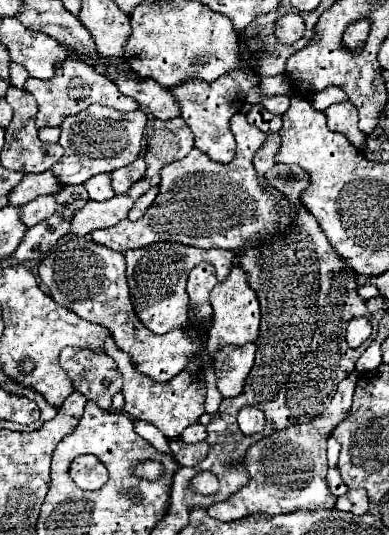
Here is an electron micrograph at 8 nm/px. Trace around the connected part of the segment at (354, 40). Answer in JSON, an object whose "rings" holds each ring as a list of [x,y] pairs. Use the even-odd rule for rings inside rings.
{"rings":[[[360,19],[356,23],[350,23],[348,29],[344,31],[344,37],[342,37],[344,49],[348,49],[348,51],[362,49],[366,43],[370,27],[372,27],[372,19]]]}

